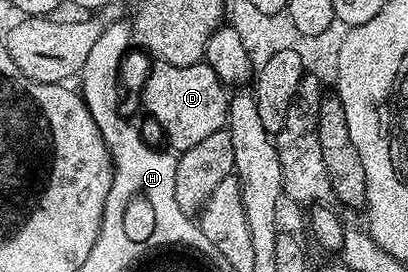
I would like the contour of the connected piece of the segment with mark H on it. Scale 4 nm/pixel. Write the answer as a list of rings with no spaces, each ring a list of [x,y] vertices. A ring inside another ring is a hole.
[[[122,18],[108,24],[103,34],[99,34],[99,39],[95,41],[91,54],[87,54],[87,62],[79,73],[79,95],[89,107],[91,118],[101,131],[115,165],[109,197],[113,204],[117,204],[117,200],[121,200],[121,192],[133,192],[133,196],[125,200],[125,208],[129,208],[129,216],[137,216],[137,228],[141,228],[141,236],[158,236],[159,240],[189,241],[212,256],[215,242],[211,242],[211,238],[203,234],[200,223],[190,213],[184,212],[179,202],[175,202],[177,156],[169,150],[156,152],[155,149],[148,148],[144,138],[117,113],[117,75],[121,72],[121,59],[132,44],[133,26],[128,19]],[[133,200],[145,200],[145,204],[133,204]],[[141,208],[145,208],[145,212],[153,212],[153,216],[141,216]]]

